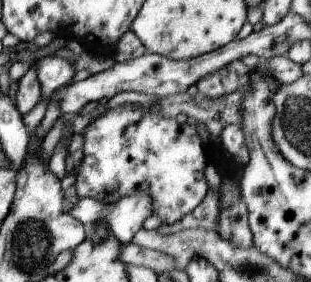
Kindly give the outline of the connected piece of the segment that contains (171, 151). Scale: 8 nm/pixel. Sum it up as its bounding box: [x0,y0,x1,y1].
[76,103,209,224]

